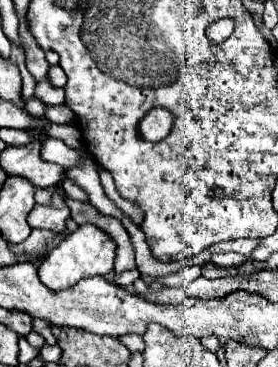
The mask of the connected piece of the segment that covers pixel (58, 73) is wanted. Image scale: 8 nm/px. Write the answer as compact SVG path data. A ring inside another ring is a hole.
M54 65L54 67L50 67L50 71L48 71L48 81L50 81L50 85L64 87L64 85L66 85L66 75L64 75L64 71L62 71L58 65Z

